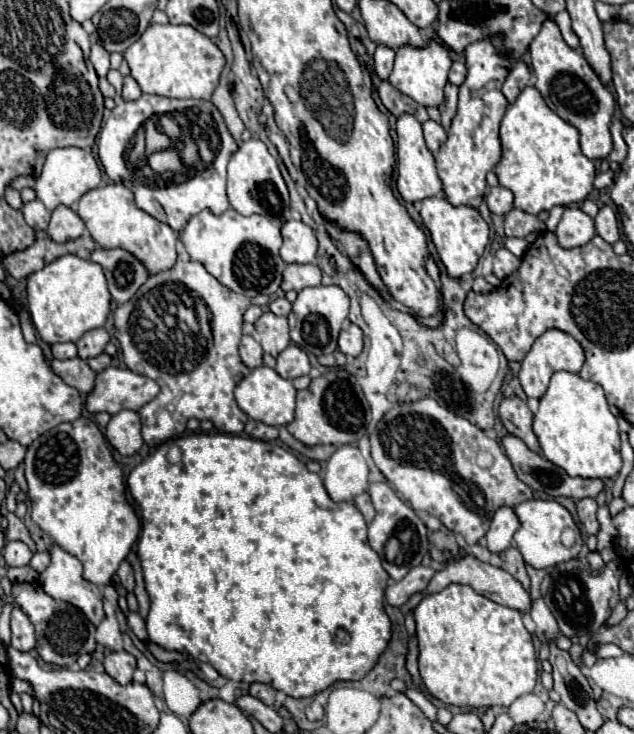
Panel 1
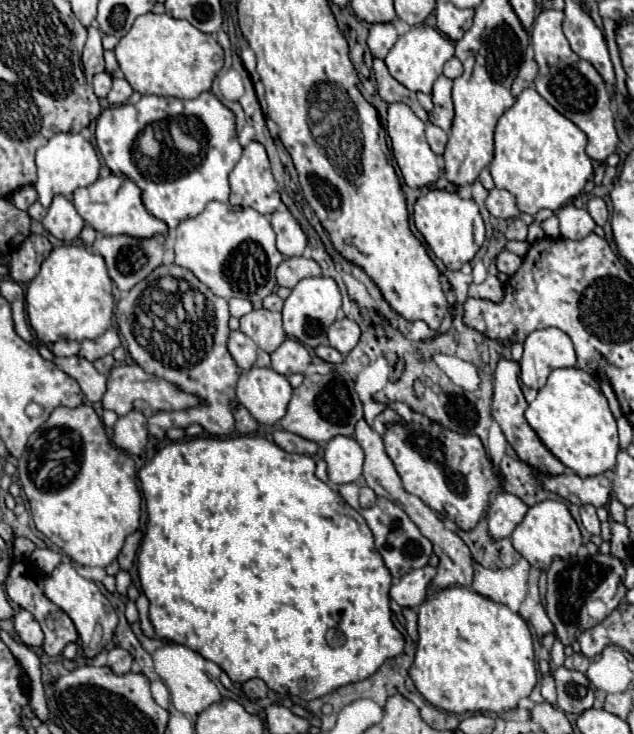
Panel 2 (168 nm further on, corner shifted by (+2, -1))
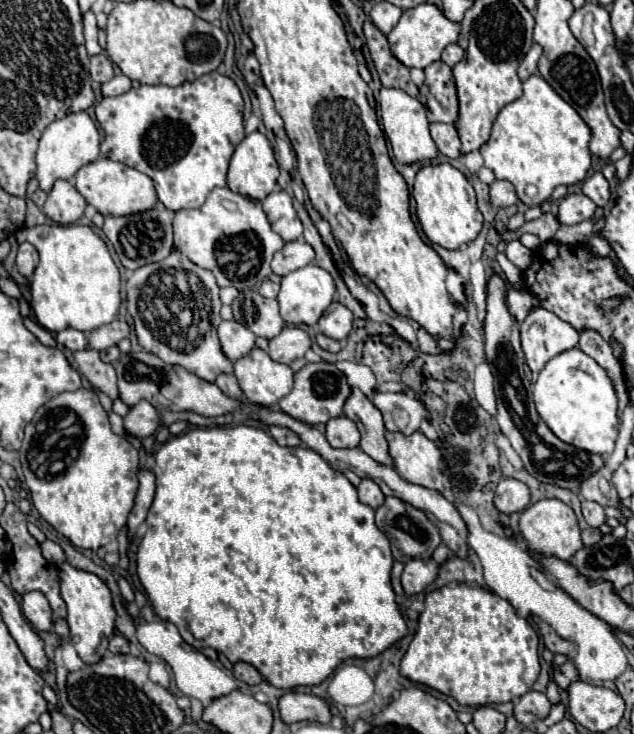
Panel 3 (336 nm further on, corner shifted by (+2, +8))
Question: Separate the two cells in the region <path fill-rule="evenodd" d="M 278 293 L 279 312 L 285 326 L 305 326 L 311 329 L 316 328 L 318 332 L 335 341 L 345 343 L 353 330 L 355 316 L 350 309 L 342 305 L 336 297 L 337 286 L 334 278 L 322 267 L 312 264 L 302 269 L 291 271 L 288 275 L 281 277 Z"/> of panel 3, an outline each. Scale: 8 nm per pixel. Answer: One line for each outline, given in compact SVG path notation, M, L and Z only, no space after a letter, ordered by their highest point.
M312 264L302 269L291 271L288 275L281 277L278 293L279 312L285 326L305 326L311 329L316 328L320 317L326 312L329 305L336 301L337 286L334 278L322 267Z
M338 300L333 301L317 323L316 329L326 337L345 343L353 330L355 316L350 309L342 305Z

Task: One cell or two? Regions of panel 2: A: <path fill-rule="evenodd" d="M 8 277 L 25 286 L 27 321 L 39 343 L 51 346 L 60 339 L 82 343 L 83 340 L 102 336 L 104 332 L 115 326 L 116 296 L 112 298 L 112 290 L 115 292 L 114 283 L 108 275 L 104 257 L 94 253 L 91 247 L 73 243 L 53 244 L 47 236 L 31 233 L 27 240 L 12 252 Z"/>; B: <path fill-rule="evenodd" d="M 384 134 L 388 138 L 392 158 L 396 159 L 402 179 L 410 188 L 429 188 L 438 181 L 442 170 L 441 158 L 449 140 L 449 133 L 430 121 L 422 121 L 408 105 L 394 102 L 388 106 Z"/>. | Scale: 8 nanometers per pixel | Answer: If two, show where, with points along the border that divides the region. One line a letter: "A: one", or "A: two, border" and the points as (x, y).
A: two, border (54, 244), (41, 262), (40, 269), (36, 275), (25, 286)
B: two, border (426, 122), (424, 127), (425, 139), (429, 147), (440, 158)

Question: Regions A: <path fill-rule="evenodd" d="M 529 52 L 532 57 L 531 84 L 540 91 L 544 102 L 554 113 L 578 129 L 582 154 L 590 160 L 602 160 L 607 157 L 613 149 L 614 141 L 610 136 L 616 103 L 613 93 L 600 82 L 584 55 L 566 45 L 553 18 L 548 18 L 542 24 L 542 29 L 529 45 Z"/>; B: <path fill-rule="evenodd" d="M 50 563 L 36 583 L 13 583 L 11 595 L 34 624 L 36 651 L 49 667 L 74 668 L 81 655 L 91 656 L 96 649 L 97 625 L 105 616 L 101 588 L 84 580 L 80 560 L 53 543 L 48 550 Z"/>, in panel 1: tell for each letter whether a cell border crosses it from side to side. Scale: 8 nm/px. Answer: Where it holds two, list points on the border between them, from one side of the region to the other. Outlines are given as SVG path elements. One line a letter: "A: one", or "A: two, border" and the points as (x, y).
A: one
B: two, border (37, 582), (42, 589), (54, 598), (69, 602), (80, 609), (96, 626)

